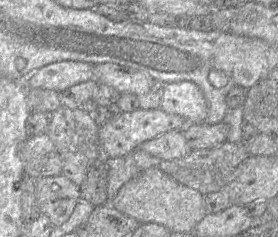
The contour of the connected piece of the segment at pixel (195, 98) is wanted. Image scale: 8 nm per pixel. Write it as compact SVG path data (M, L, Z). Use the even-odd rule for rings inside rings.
M191 81L162 85L160 108L168 114L183 117L187 124L205 122L208 111L202 90Z

